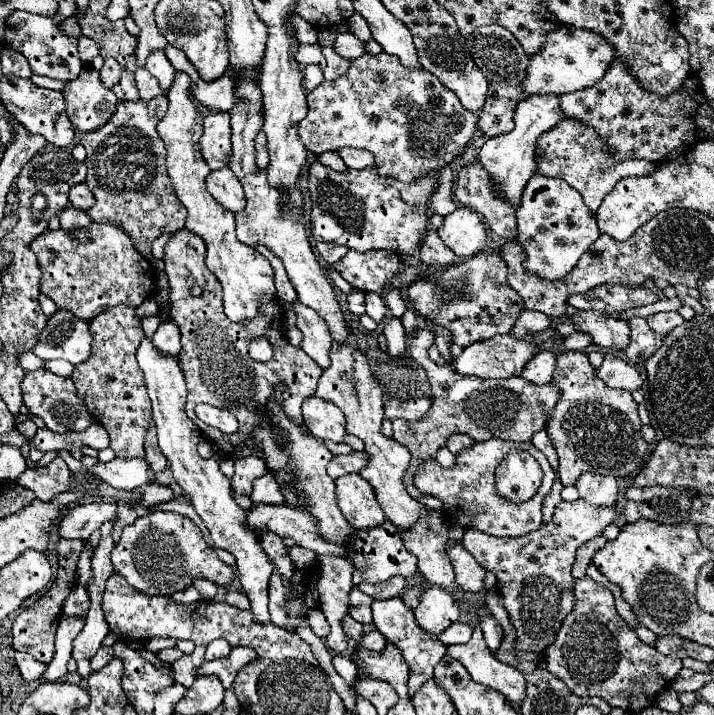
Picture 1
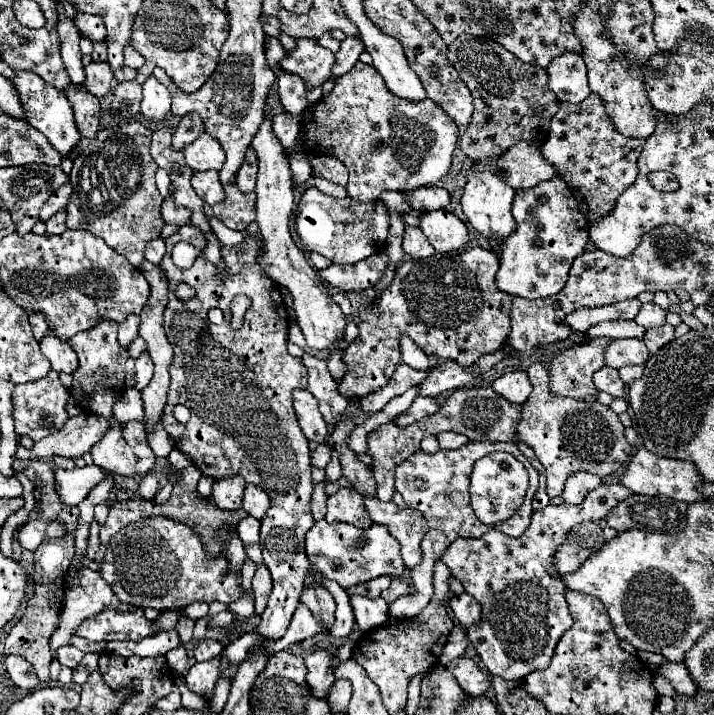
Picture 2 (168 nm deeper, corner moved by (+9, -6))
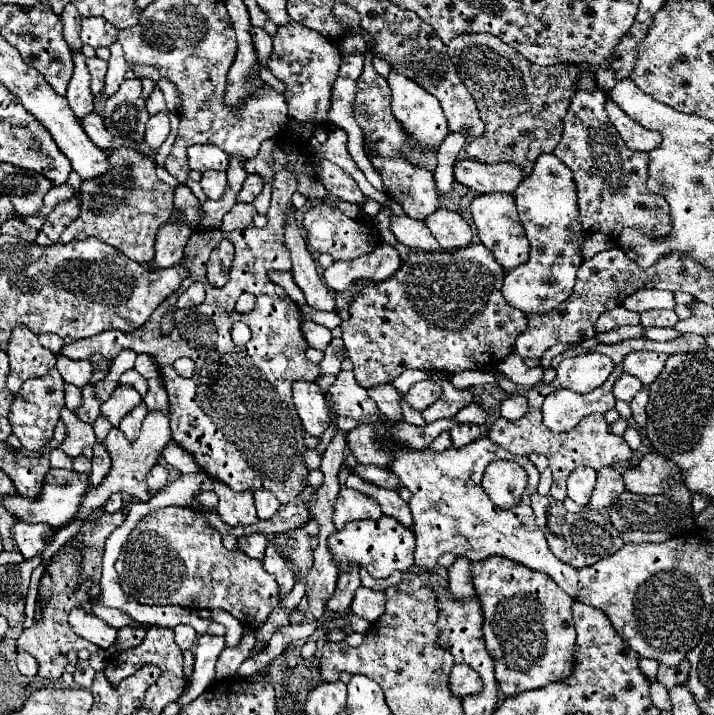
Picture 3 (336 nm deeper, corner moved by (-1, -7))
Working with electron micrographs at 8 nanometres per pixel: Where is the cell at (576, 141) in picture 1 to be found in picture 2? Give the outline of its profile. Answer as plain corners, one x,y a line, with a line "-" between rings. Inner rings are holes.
520,141
510,147
500,157
502,169
506,169
506,181
514,185
514,189
530,189
540,181
550,181
558,177
558,169
544,159
542,143
536,141

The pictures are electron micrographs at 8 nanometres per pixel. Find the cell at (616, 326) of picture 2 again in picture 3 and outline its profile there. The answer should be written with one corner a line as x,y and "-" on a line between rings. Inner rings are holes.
648,328
644,336
648,340
672,340
672,338
678,338
682,334
678,330
674,330
674,328

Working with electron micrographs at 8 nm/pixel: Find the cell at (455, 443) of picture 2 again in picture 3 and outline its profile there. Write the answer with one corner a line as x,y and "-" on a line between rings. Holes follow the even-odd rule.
456,424
450,430
450,436
452,436
454,446
462,448
464,444
470,444
470,442
474,442
474,440
480,438
480,428
476,424

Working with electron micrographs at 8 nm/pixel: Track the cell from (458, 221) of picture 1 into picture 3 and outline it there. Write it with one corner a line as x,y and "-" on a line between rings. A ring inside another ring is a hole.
440,208
432,212
424,222
430,228
430,232
436,236
442,250
464,248
472,240
472,230
458,212

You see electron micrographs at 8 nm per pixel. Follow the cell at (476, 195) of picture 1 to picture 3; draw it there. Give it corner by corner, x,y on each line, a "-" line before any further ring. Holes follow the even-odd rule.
366,150
372,166
376,168
376,172
382,176
382,184
384,184
384,192
394,200
398,202
404,212
410,216
410,218
416,218
416,220
424,220
428,214
436,212
436,208
440,206
440,196
436,192
436,186
434,186
434,178
432,174
428,174
426,170
416,170
416,166
412,168
408,162
400,160
400,158
380,158
378,152
374,150

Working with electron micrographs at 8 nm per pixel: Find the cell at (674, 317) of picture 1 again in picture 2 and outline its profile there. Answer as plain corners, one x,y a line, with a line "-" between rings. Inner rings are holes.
646,303
646,305
642,305
642,309
640,309
640,313
636,315
634,321
638,325
646,327
646,329
650,329
650,327
662,327
666,323
666,311
660,309
654,303

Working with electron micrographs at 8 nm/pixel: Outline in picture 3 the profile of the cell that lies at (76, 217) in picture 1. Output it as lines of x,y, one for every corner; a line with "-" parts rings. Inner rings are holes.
74,194
70,200
60,202
60,204
48,214
48,218
46,218
44,226
42,226
42,232
44,232
52,242
56,242
56,240
60,238
62,230
64,230
66,226
70,226
78,216
80,216
80,198
78,198
78,194

